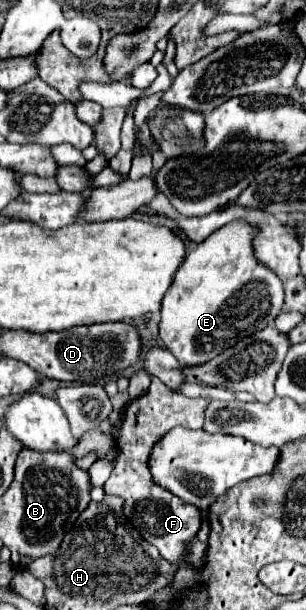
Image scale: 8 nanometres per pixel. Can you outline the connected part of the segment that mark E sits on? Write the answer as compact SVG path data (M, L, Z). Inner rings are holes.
M234 220L214 234L210 234L204 242L200 242L192 252L186 254L182 266L174 274L174 282L162 300L162 318L160 318L160 340L164 348L176 356L180 368L200 366L208 360L216 358L238 340L248 338L250 334L266 328L274 322L284 304L282 282L266 266L258 266L254 262L254 250L250 240L254 238L254 228L244 220Z

